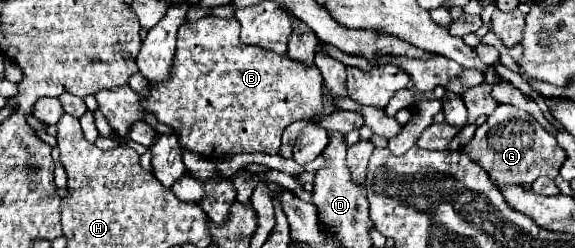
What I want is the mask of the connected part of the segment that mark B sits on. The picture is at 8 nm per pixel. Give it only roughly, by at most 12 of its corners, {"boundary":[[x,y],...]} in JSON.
{"boundary":[[187,21],[171,81],[95,99],[111,129],[151,111],[211,159],[279,153],[323,111],[315,65]]}

